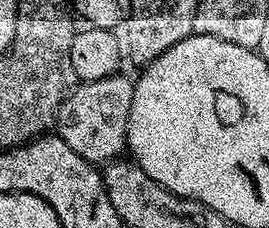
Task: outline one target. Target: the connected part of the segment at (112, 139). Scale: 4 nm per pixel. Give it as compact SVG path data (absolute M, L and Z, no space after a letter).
M117 72L107 76L96 76L83 86L77 85L72 93L65 98L60 106L60 111L56 113L55 133L78 156L82 156L86 161L93 164L107 164L119 159L125 153L128 144L128 121L130 120L130 104L132 103L133 79L123 78L123 73Z

